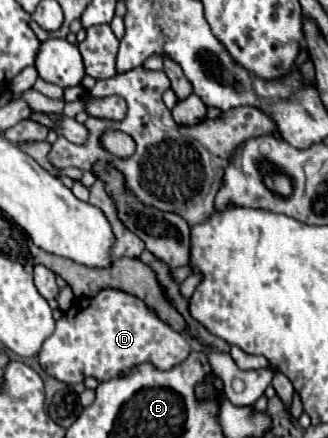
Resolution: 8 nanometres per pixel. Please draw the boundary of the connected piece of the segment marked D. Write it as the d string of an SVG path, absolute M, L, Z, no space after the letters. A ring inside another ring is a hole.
M108 290L108 292L100 292L100 296L96 298L76 298L72 308L56 322L54 334L44 340L38 360L48 376L72 386L84 382L84 376L92 376L98 382L118 378L142 362L150 362L158 370L170 370L182 364L188 358L190 350L192 350L190 342L182 334L172 330L166 322L162 322L156 316L156 312L150 310L142 300L136 300L126 292Z

